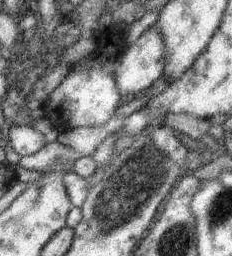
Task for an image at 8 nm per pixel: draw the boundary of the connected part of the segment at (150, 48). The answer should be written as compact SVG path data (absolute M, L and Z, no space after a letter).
M156 23L124 50L115 69L116 86L122 98L133 98L164 75L164 51Z

